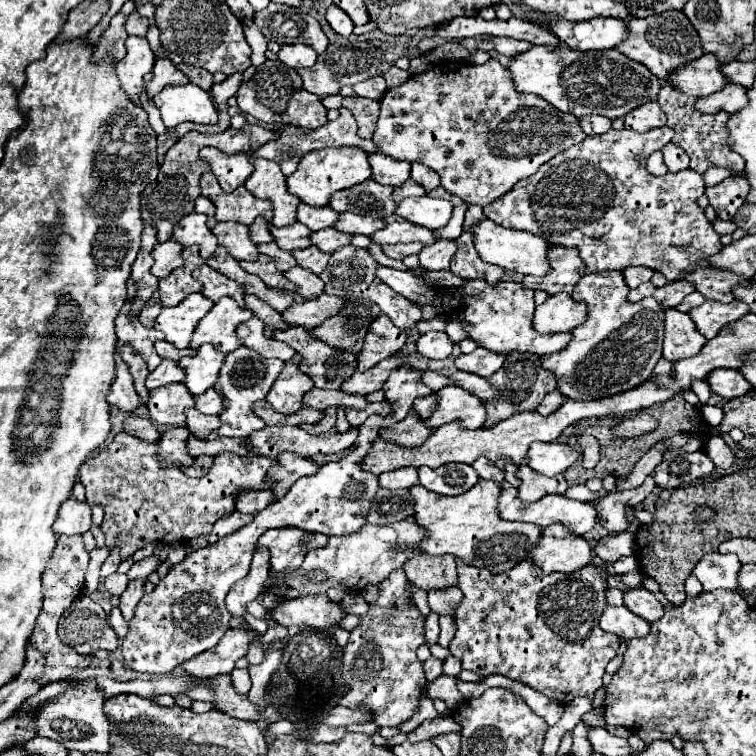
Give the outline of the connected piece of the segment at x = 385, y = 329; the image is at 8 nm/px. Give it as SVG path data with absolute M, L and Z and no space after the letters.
M381 314L379 318L373 320L367 336L363 350L359 352L359 370L369 370L387 356L397 354L407 340L405 330L393 326L393 322Z

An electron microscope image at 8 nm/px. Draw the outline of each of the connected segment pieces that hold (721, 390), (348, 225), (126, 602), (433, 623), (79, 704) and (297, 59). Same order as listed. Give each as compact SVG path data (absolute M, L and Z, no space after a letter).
M715 370L711 376L707 376L707 384L715 394L719 394L725 400L731 400L735 396L743 396L753 386L741 376L739 370Z
M353 212L341 214L339 224L335 224L335 228L339 228L341 232L347 232L347 234L367 234L367 236L375 234L383 226L385 226L385 220L381 220L381 218L371 218L371 216L353 214Z
M129 580L127 590L121 594L121 604L119 604L127 622L135 616L135 606L141 600L141 596L143 596L143 582L141 580Z
M431 612L425 618L425 638L427 638L427 644L437 642L439 638L439 614L437 612Z
M95 678L87 680L73 680L71 690L67 694L57 696L55 700L47 702L39 708L37 716L37 732L43 738L59 740L67 750L81 750L81 752L109 752L109 718L103 712L103 692L97 688Z
M287 44L279 50L279 60L291 68L309 68L317 60L317 52L305 44Z

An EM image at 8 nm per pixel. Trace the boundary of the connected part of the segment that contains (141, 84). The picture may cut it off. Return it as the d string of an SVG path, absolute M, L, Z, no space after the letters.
M129 36L125 46L127 54L115 64L115 74L119 76L121 88L131 98L131 102L141 106L141 94L145 92L145 74L153 70L155 54L145 38Z

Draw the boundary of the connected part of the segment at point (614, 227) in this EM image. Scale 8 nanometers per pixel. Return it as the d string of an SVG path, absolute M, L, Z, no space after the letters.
M669 126L651 128L647 132L611 128L605 134L587 136L583 144L567 148L567 152L561 152L559 156L555 156L555 160L543 164L543 168L539 168L533 176L519 180L509 192L487 204L483 212L495 224L501 224L505 228L529 230L549 244L577 248L589 272L647 266L661 272L669 282L673 282L681 272L687 272L687 268L693 266L695 270L687 272L685 280L693 282L695 288L703 296L707 296L707 300L735 302L737 298L733 296L733 288L741 284L753 284L753 280L745 280L743 276L727 268L701 266L701 262L723 248L723 244L719 242L719 234L713 230L711 222L705 218L703 208L697 204L699 196L703 196L705 192L701 174L695 170L683 170L677 174L667 172L665 176L651 176L647 168L643 168L643 150L659 150L667 142L671 142L671 138L673 132Z

